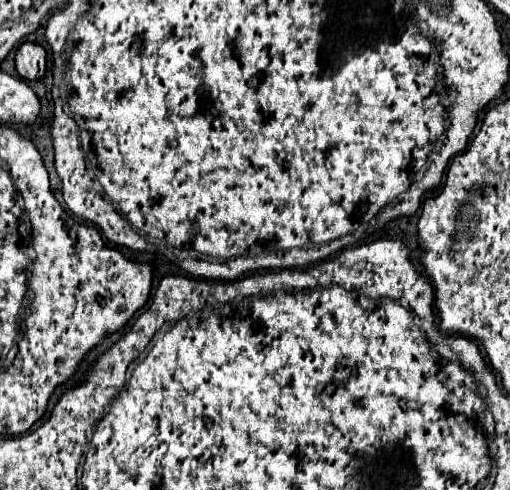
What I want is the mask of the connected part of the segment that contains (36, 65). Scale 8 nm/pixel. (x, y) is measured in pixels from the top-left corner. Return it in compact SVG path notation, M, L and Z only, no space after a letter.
M24 43L16 51L16 69L24 81L38 81L46 75L46 49L36 43Z

